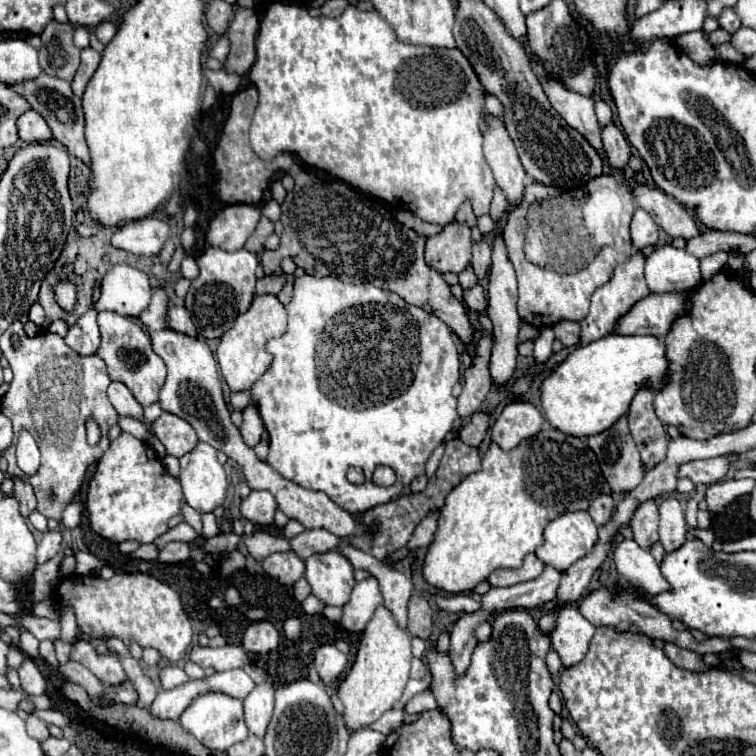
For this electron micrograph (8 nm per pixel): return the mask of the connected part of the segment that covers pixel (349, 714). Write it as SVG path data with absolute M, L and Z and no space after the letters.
M380 605L362 631L352 669L338 687L338 697L344 703L344 721L348 731L358 731L374 723L382 717L382 713L390 711L400 701L408 683L410 663L410 633L398 625L394 615L384 605Z

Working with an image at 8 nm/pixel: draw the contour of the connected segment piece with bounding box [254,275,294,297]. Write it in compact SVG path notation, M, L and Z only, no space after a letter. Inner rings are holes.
M272 275L272 277L262 277L262 279L258 279L258 283L256 283L256 291L254 291L254 297L266 295L266 293L276 295L276 293L282 289L284 281L294 281L294 277L292 277L292 275L280 275L280 277L274 277L274 275Z

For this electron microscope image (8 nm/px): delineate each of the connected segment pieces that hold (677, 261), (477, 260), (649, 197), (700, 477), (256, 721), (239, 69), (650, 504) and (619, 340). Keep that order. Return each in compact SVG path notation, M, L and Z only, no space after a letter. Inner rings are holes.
M672 245L656 247L646 259L646 283L652 293L686 291L700 285L700 265L684 249Z
M476 241L472 245L472 267L474 267L474 273L478 275L478 279L482 279L490 269L490 263L492 263L490 255L492 255L490 245L486 245L484 241Z
M634 185L634 197L638 207L646 209L670 237L688 239L702 233L700 225L686 211L686 207L680 205L676 199L668 197L664 191L648 189L644 185Z
M728 455L716 457L716 459L704 459L704 461L688 461L678 467L678 477L688 477L694 485L712 485L720 479L724 479L728 471Z
M260 683L254 691L244 699L244 715L250 733L256 737L264 737L270 717L274 711L274 687L270 683Z
M236 9L234 19L228 29L230 39L230 55L224 65L226 71L244 75L250 71L254 59L256 59L256 35L258 35L258 15L252 9Z
M644 501L638 511L634 513L634 519L630 523L630 529L634 533L634 541L650 551L650 547L658 541L658 507L656 501Z
M606 335L598 341L592 341L584 347L578 347L568 355L544 381L542 381L542 407L548 423L568 435L574 437L590 437L606 431L614 425L622 415L628 413L634 395L642 387L652 387L652 391L660 391L666 385L666 377L670 373L670 361L666 357L666 343L654 335Z

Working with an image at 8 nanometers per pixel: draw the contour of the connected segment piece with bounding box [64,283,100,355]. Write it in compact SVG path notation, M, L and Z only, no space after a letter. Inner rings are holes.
M96 283L96 287L94 287L92 307L80 317L80 321L74 327L70 327L70 331L64 337L66 345L72 347L76 353L92 355L92 353L96 353L96 349L100 345L100 333L98 333L98 323L96 323L98 311L94 307L98 297L100 297L100 283Z

